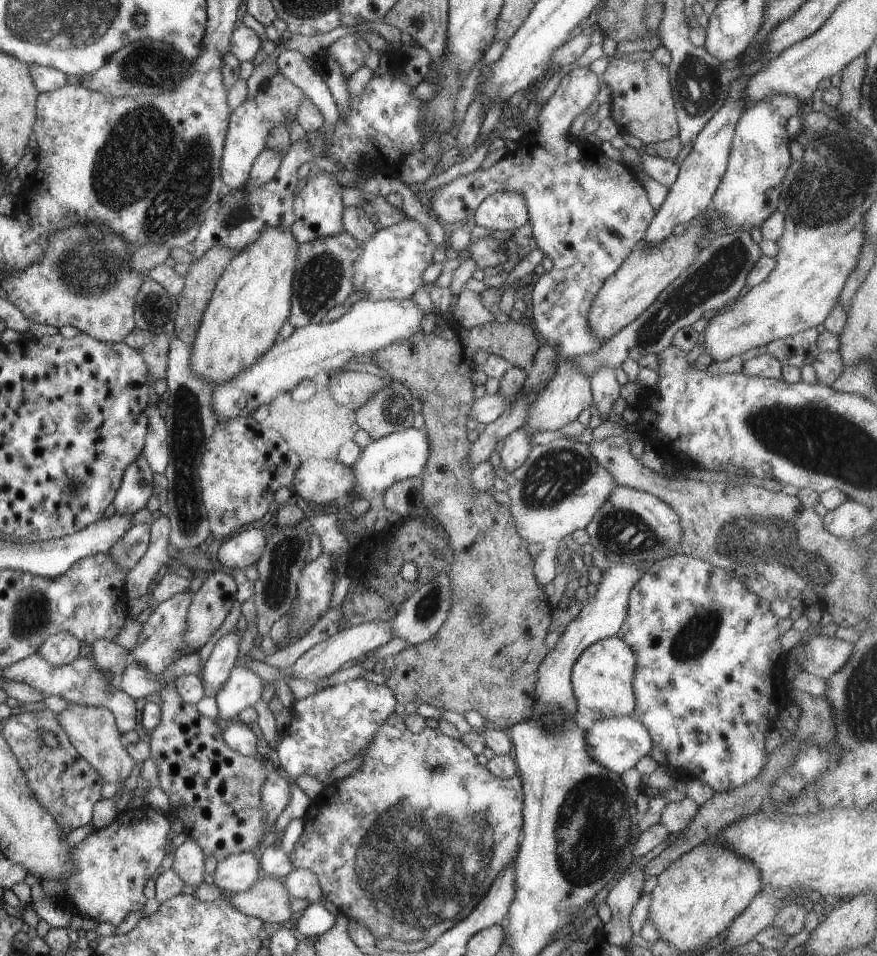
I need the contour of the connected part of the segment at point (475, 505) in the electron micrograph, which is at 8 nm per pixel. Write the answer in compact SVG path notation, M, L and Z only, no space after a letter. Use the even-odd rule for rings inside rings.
M447 318L441 325L435 324L434 330L428 335L420 329L411 338L391 342L389 346L371 354L371 362L384 371L386 378L406 384L412 396L421 402L429 443L427 462L420 474L423 496L421 508L437 520L437 524L446 533L451 550L447 570L447 583L452 590L449 613L443 624L426 641L405 647L394 656L394 665L384 685L399 704L428 704L441 712L464 713L469 709L476 710L489 726L499 729L524 722L532 716L536 696L533 686L537 668L548 652L544 638L553 609L545 598L543 586L533 574L534 560L527 552L528 544L518 536L507 506L497 503L490 492L477 494L469 486L472 469L465 462L470 445L466 439L465 422L474 400L474 384L469 380L469 374L473 363L471 358L479 348L489 355L501 356L510 365L523 369L533 360L540 343L530 321L518 319L498 323L491 318L481 326L463 328L457 320Z

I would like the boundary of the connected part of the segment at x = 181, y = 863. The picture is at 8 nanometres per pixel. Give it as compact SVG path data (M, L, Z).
M186 838L173 852L173 862L171 863L171 870L179 878L183 884L198 887L203 881L203 852L201 848Z

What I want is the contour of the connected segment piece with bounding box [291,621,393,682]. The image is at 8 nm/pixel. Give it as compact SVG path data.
M391 621L387 622L364 622L338 630L333 636L323 640L311 648L303 652L291 666L291 676L295 679L307 680L307 682L315 682L335 672L345 662L357 660L363 654L367 654L369 650L377 648L393 637L391 632Z

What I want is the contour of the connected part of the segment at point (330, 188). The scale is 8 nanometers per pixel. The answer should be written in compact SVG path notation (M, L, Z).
M320 171L317 176L309 178L303 188L297 194L294 194L292 204L295 222L293 222L290 231L298 245L315 240L315 238L339 234L343 229L341 218L344 208L342 186L336 181L333 174Z

